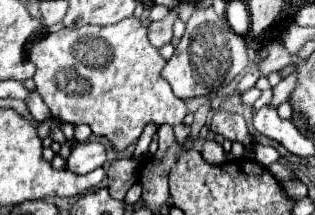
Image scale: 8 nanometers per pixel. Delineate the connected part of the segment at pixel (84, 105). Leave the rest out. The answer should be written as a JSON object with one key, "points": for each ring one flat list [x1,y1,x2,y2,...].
{"points":[[127,18,113,26,83,26,79,30,63,28,55,34,47,34,45,38,33,42,29,50,29,60,37,66,33,82,43,102,51,110,51,116,59,122,69,122,73,126,91,126,95,136,107,138,117,150,133,144,141,136,145,124,153,122,157,126,177,126,183,124,183,118,187,114,185,102,173,94,169,82,161,76,167,60,159,54,155,46,149,44,147,28,137,18]]}

